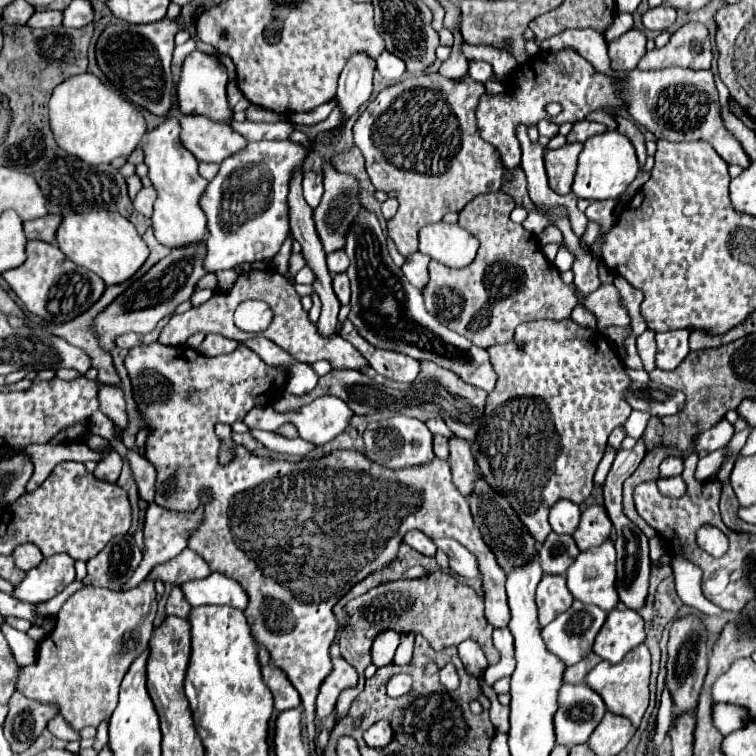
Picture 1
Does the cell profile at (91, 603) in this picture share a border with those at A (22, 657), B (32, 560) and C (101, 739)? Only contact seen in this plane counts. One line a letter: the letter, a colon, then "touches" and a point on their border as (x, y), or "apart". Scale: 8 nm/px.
A: touches (34, 658)
B: apart
C: touches (101, 721)

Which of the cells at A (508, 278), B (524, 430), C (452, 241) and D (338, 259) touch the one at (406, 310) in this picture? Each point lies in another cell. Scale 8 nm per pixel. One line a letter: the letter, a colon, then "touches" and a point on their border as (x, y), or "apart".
A: touches (447, 325)
B: touches (493, 368)
C: apart
D: touches (348, 259)

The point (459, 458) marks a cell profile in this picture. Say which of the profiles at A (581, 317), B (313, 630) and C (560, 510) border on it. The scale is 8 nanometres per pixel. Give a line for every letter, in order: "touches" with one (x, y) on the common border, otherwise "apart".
A: apart
B: touches (452, 480)
C: apart

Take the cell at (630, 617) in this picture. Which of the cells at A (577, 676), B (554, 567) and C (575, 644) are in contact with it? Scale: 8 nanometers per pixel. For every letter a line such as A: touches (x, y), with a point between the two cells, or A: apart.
A: touches (597, 655)
B: apart
C: touches (599, 631)

